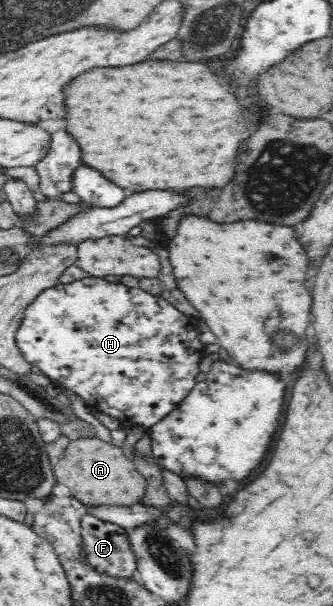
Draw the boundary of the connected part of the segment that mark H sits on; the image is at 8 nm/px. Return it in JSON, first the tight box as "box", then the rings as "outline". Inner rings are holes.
{"box":[16,276,206,428],"outline":[[[90,276],[75,280],[71,283],[58,284],[56,287],[44,289],[26,311],[24,320],[20,329],[16,331],[16,342],[20,346],[20,350],[24,352],[26,360],[32,365],[39,367],[39,371],[43,372],[49,381],[66,389],[72,391],[74,395],[78,395],[87,406],[91,409],[96,409],[114,419],[118,419],[123,426],[126,427],[147,427],[151,428],[156,425],[158,421],[162,421],[168,413],[172,413],[174,409],[182,406],[182,401],[188,397],[188,393],[195,387],[196,375],[200,373],[200,361],[206,356],[206,344],[200,340],[200,328],[198,321],[194,317],[188,317],[186,313],[178,311],[168,299],[164,299],[162,295],[152,295],[140,288],[130,288],[124,286],[122,283],[115,283],[113,279],[110,281],[104,280],[98,276]]]}

